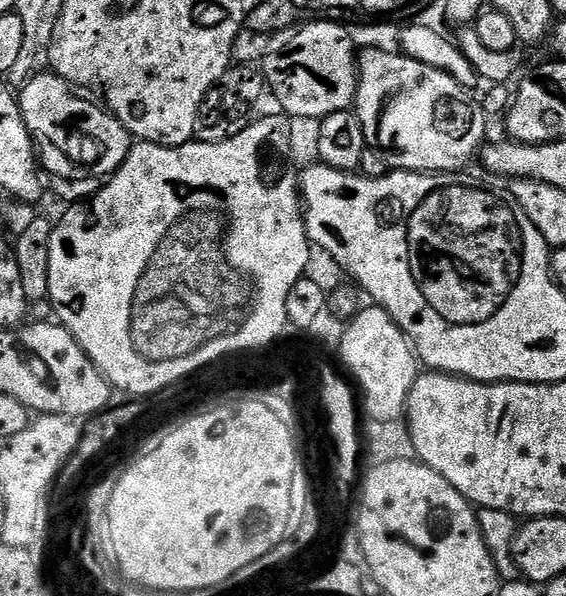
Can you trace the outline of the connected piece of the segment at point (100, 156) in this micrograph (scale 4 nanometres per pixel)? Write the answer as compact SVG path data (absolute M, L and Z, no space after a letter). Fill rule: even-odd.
M44 70L37 75L26 79L19 88L19 103L21 106L21 116L25 124L34 137L50 140L67 159L73 164L78 164L86 173L94 177L108 178L114 172L119 171L123 162L127 158L131 147L131 137L129 131L117 121L117 117L109 111L108 107L96 104L93 100L88 100L88 95L82 94L74 85L61 79L56 72Z

